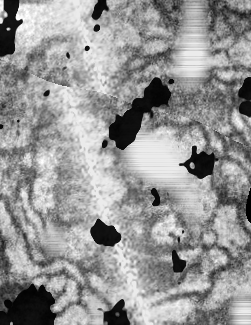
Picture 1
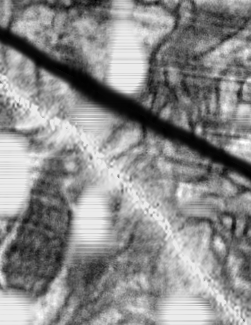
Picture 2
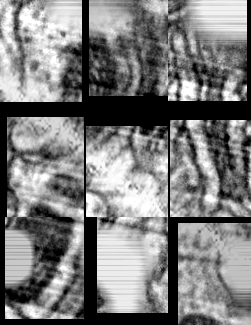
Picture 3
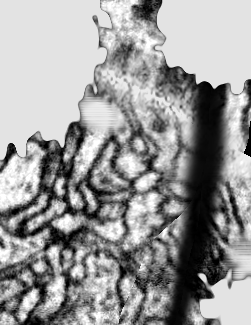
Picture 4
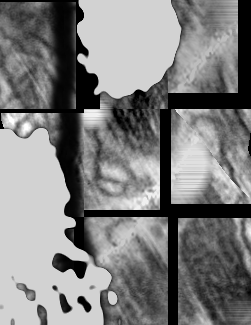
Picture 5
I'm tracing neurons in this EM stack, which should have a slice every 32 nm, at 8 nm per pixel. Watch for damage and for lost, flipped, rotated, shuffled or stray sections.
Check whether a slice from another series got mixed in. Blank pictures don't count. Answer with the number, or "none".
1

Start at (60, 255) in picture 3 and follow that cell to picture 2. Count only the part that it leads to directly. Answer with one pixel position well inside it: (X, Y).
(60, 197)

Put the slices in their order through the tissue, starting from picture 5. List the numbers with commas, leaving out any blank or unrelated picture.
5, 2, 4, 3

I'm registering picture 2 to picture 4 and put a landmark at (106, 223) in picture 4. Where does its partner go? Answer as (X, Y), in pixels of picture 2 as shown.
(193, 187)

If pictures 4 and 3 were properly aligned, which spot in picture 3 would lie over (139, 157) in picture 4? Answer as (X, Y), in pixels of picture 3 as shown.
(161, 158)

